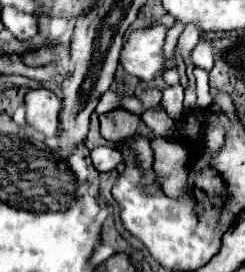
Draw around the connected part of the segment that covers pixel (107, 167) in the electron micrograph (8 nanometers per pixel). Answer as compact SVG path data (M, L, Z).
M95 147L91 151L91 163L97 171L111 171L121 163L121 153L115 147Z

